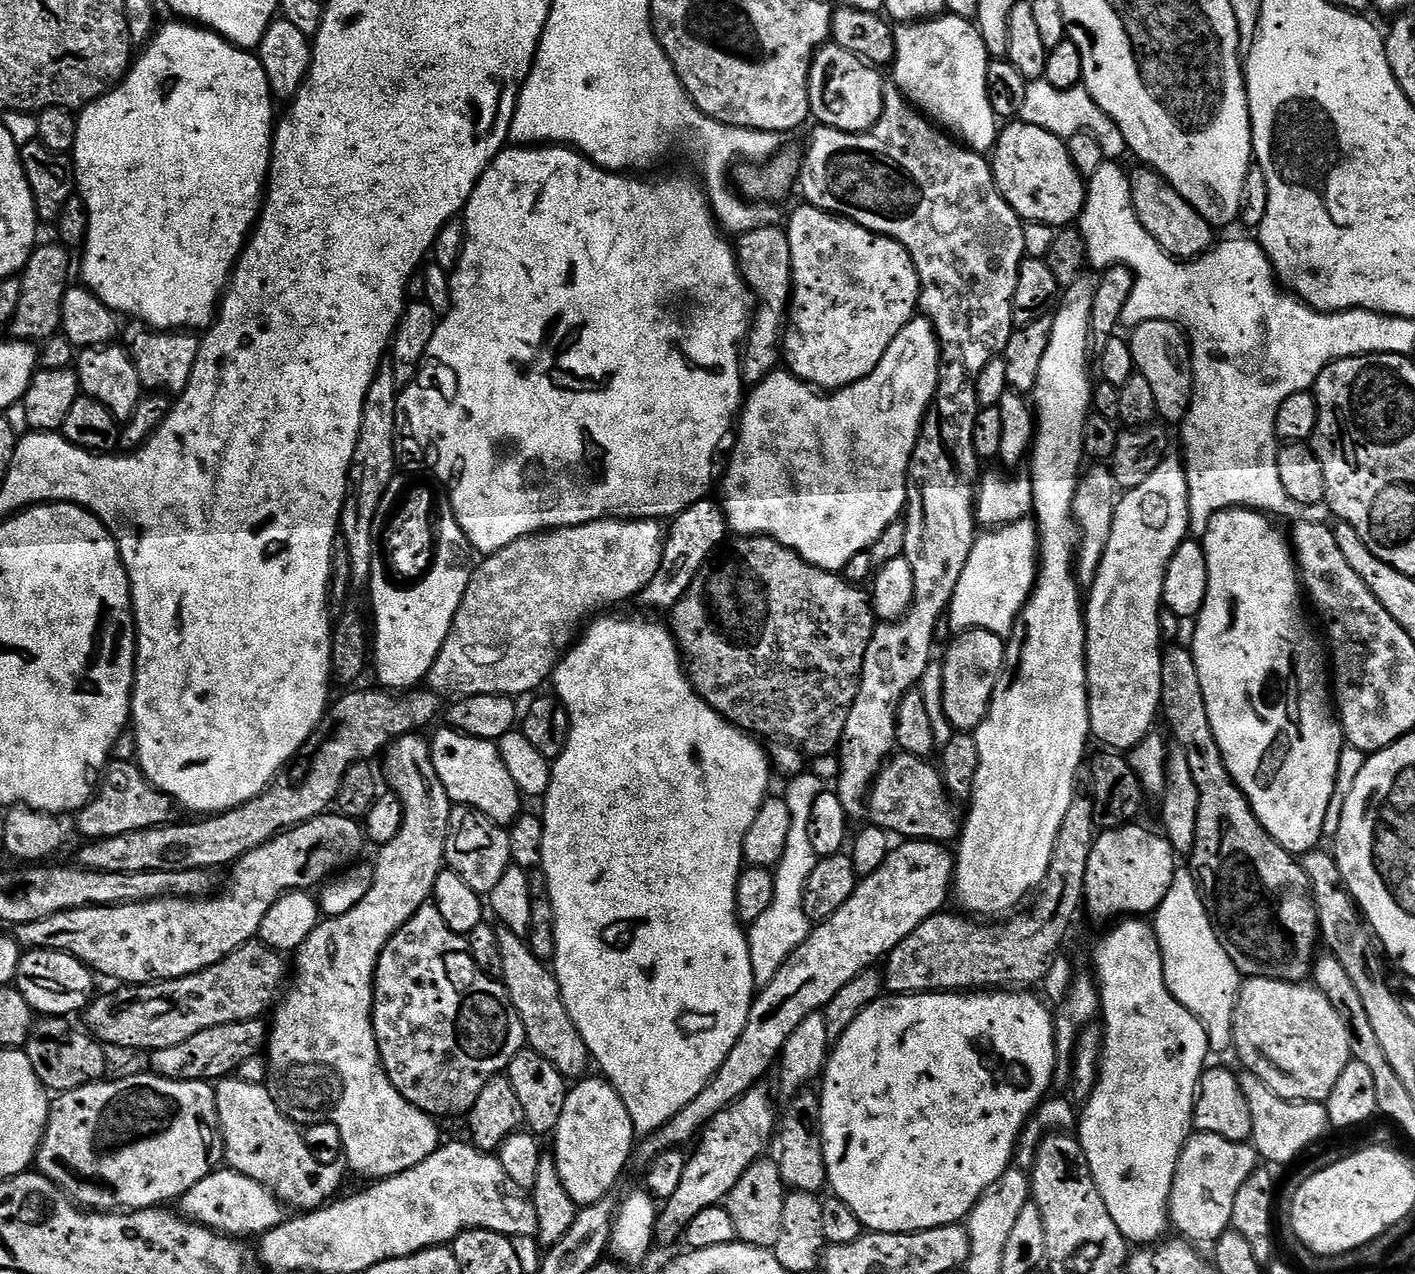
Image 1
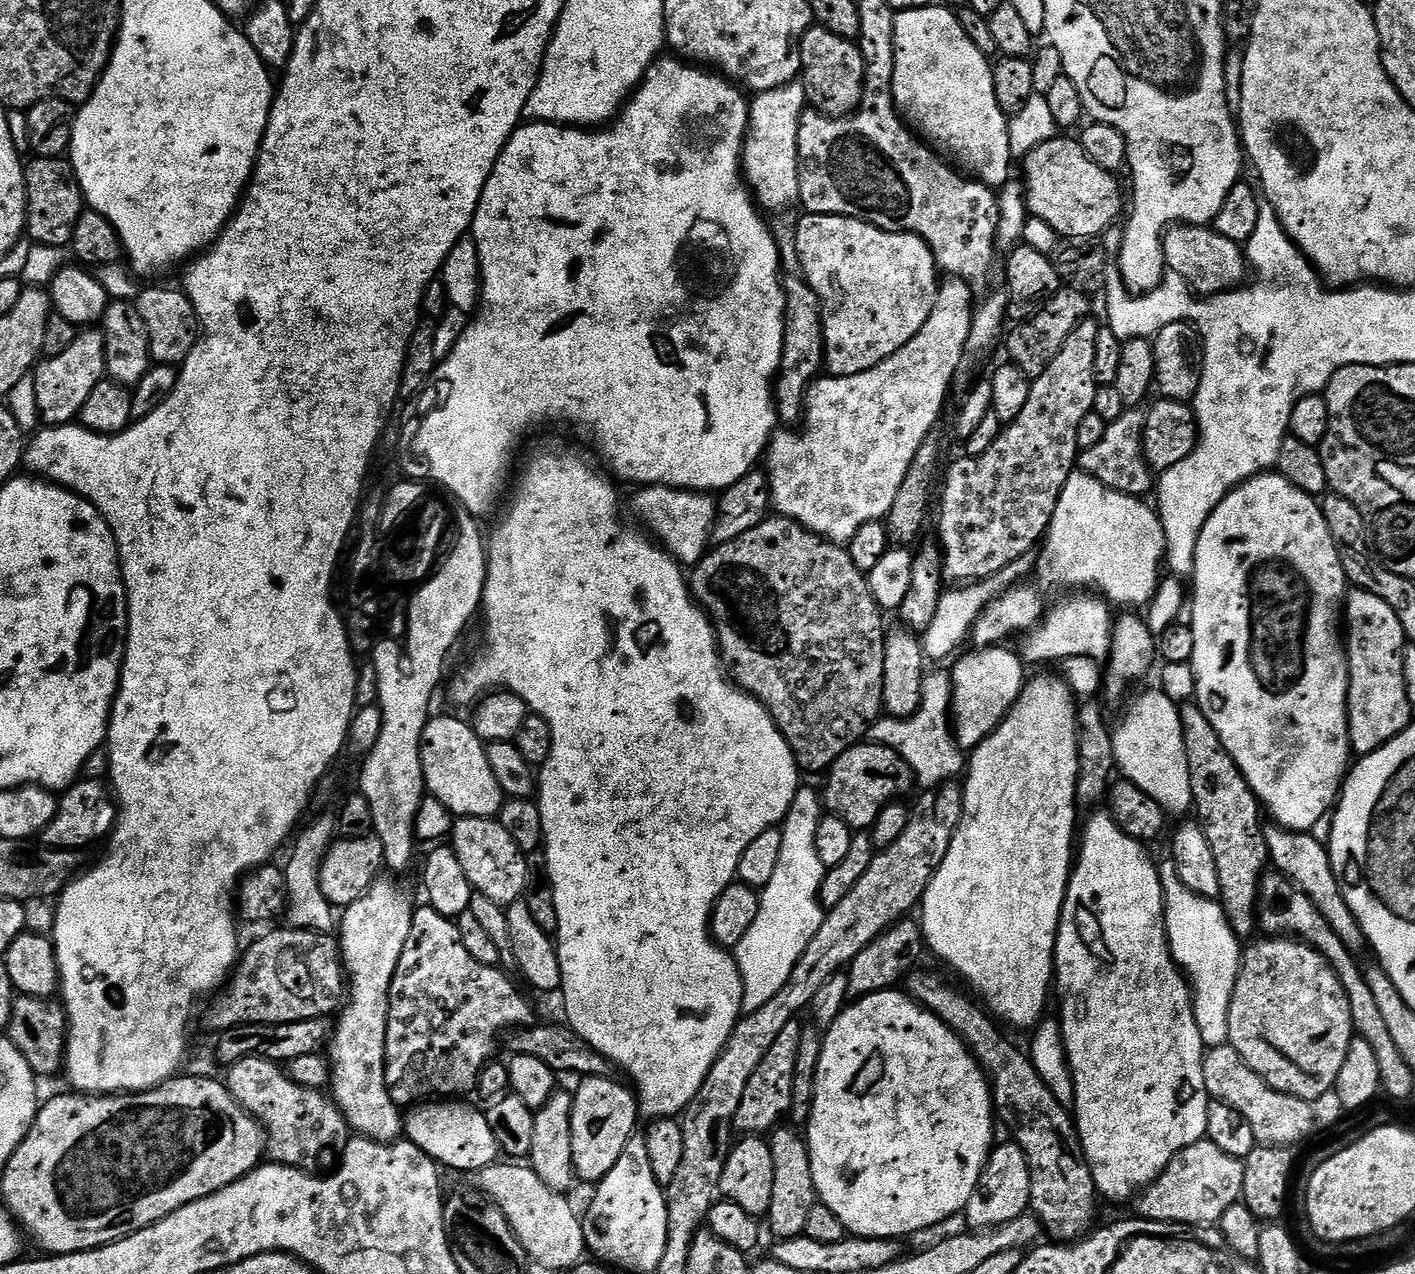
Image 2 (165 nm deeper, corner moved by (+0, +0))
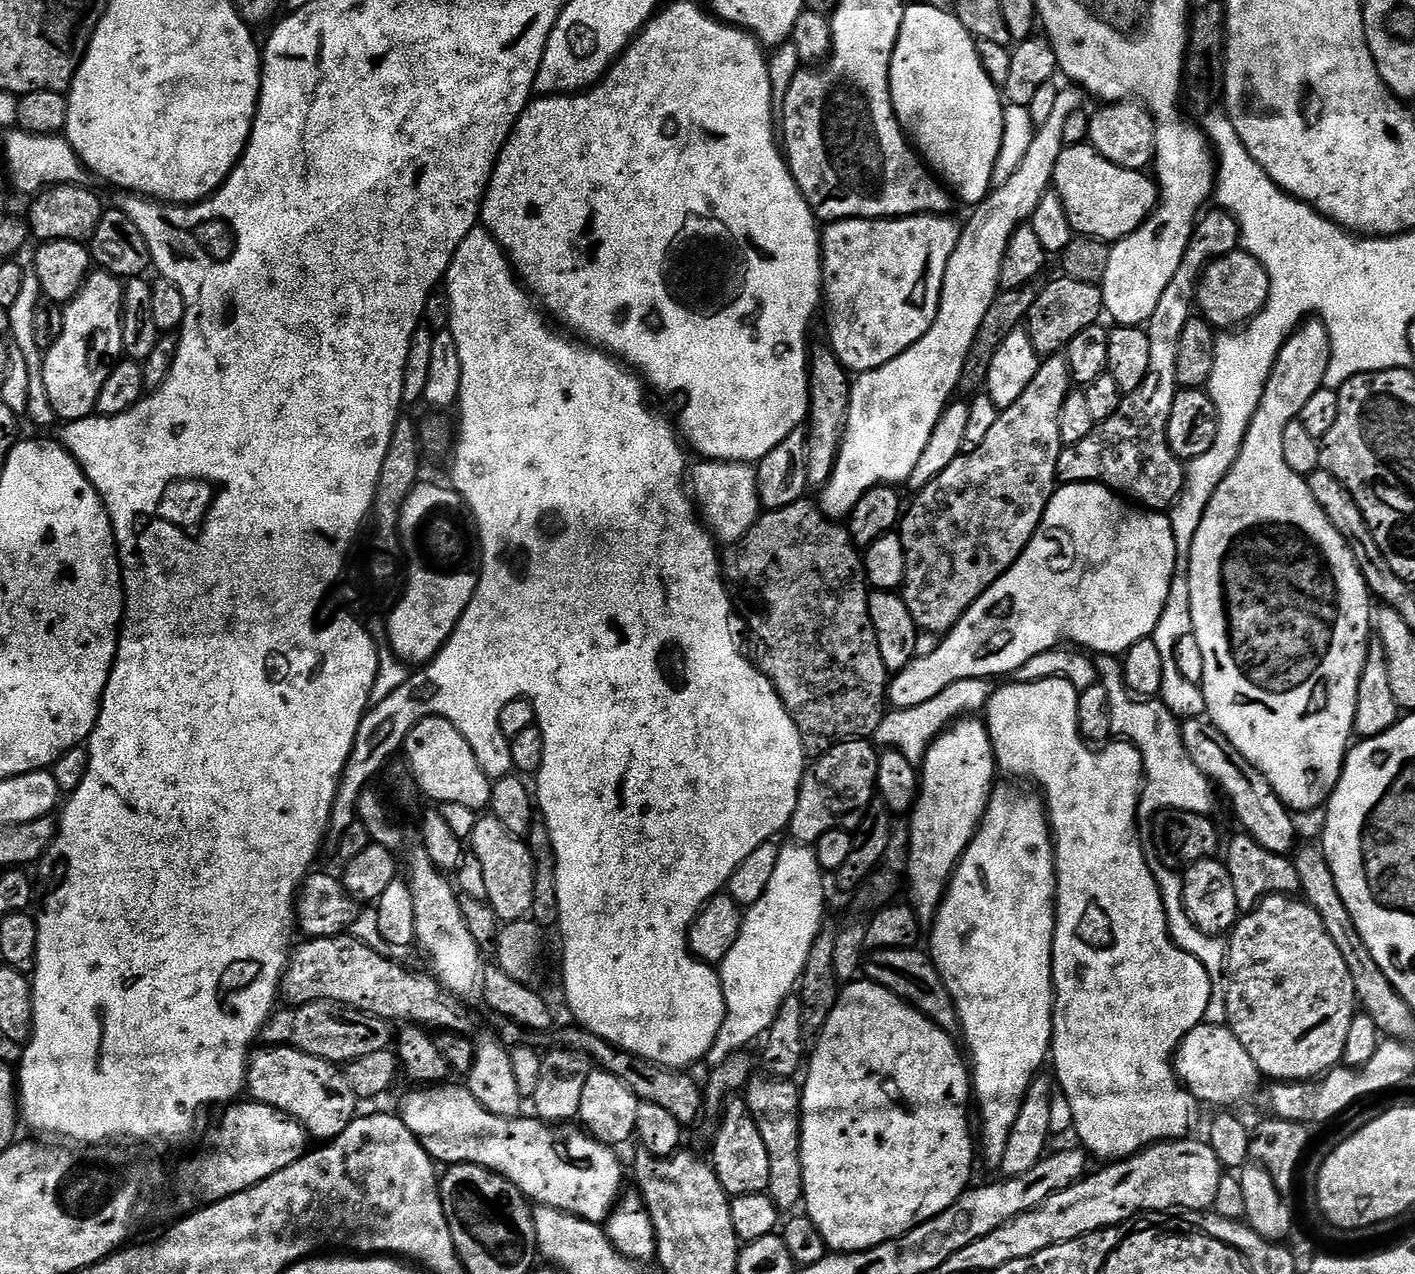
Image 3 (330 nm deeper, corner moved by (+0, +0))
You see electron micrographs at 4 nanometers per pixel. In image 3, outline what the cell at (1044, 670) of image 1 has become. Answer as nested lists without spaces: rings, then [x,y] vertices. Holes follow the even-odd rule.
[[[1003,782],[997,783],[992,789],[992,797],[988,799],[988,808],[984,817],[980,819],[980,828],[974,834],[970,846],[956,864],[956,870],[948,881],[944,898],[936,915],[931,921],[932,948],[930,955],[936,964],[938,974],[950,990],[950,998],[956,1007],[956,1017],[960,1020],[962,1044],[970,1057],[970,1079],[974,1093],[974,1104],[980,1107],[980,1132],[978,1128],[978,1152],[984,1155],[984,1160],[993,1170],[999,1169],[1002,1154],[1006,1154],[1006,1142],[1010,1142],[1010,1130],[1014,1130],[1014,1122],[1018,1122],[1018,1110],[1022,1110],[1022,1102],[1026,1098],[1029,1086],[1036,1079],[1040,1068],[1050,1056],[1052,1047],[1052,943],[1056,937],[1056,850],[1052,847],[1052,838],[1048,827],[1048,813],[1044,807],[1043,799],[1035,791],[1027,792],[1027,787],[1016,786],[1011,788]]]

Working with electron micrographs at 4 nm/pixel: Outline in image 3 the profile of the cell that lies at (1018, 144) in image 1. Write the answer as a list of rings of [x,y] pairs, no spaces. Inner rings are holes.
[[[1069,144],[1058,154],[1058,166],[1054,166],[1052,175],[1052,188],[1062,200],[1062,206],[1066,208],[1066,214],[1070,218],[1070,226],[1073,233],[1081,237],[1092,237],[1095,240],[1115,242],[1124,237],[1134,234],[1144,221],[1151,216],[1158,203],[1158,185],[1151,175],[1143,171],[1135,172],[1129,168],[1118,166],[1102,154],[1091,144]]]

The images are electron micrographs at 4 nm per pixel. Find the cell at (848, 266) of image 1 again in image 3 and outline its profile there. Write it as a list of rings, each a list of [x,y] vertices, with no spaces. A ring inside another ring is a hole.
[[[921,214],[918,216],[901,216],[899,218],[881,218],[878,220],[862,220],[859,218],[849,218],[846,220],[833,220],[820,233],[820,270],[824,273],[824,286],[822,289],[822,300],[826,305],[826,312],[828,308],[828,337],[827,343],[830,345],[832,353],[836,355],[842,362],[842,366],[848,369],[849,373],[859,374],[862,372],[869,372],[870,370],[878,370],[882,366],[886,366],[886,362],[890,362],[894,358],[898,358],[898,354],[902,354],[906,350],[910,350],[910,346],[914,346],[914,342],[918,342],[923,336],[928,333],[930,326],[934,322],[934,318],[940,309],[940,295],[942,294],[942,282],[946,278],[946,266],[950,262],[950,254],[954,254],[954,250],[958,246],[958,238],[960,237],[961,225],[955,224],[952,220],[947,220],[949,217],[944,214]]]

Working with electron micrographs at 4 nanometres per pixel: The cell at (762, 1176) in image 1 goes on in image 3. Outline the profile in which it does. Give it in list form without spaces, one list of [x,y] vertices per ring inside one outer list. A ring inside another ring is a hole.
[[[743,1098],[729,1099],[723,1105],[718,1123],[720,1128],[718,1124],[711,1141],[712,1156],[710,1155],[710,1163],[718,1182],[722,1182],[729,1197],[767,1192],[770,1186],[770,1154],[766,1154],[762,1134],[758,1134],[758,1126],[754,1126],[754,1118]]]

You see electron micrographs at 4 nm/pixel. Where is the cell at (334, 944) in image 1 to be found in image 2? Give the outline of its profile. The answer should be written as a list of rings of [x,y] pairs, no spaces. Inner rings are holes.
[[[383,880],[373,884],[365,896],[358,898],[358,902],[343,909],[344,921],[341,924],[339,921],[338,924],[340,954],[344,957],[345,973],[350,977],[350,999],[339,1013],[340,1021],[334,1024],[334,1031],[326,1048],[326,1059],[332,1070],[330,1095],[339,1106],[340,1113],[346,1118],[349,1129],[357,1137],[375,1140],[377,1144],[391,1144],[401,1139],[404,1131],[404,1116],[390,1098],[384,1077],[386,1026],[390,1006],[390,986],[394,978],[394,970],[398,970],[398,958],[402,958],[406,938],[410,938],[414,903],[412,904],[411,898],[398,885]]]

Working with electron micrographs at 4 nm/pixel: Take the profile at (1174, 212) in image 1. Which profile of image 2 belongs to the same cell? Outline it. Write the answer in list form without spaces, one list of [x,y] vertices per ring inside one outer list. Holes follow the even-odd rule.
[[[1181,224],[1169,227],[1164,233],[1164,262],[1171,275],[1180,277],[1197,297],[1217,296],[1220,292],[1231,292],[1245,283],[1246,256],[1241,245],[1218,234],[1215,227],[1198,224]]]

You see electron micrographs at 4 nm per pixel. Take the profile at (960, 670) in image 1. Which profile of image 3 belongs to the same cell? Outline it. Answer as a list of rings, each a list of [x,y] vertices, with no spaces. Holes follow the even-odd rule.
[[[1051,676],[1045,680],[1035,680],[1029,684],[1023,682],[1015,683],[1016,684],[1004,684],[1001,688],[997,687],[995,691],[993,691],[992,697],[990,697],[986,705],[986,713],[988,712],[988,716],[986,715],[986,723],[999,771],[1004,773],[1010,771],[1011,768],[1020,768],[1016,772],[1017,778],[1020,779],[1017,781],[1028,782],[1024,780],[1032,779],[1033,782],[1037,784],[1035,787],[1042,793],[1044,807],[1048,813],[1048,827],[1052,838],[1052,847],[1056,850],[1056,937],[1052,943],[1052,990],[1054,999],[1052,1001],[1052,1047],[1050,1049],[1050,1064],[1053,1064],[1053,1066],[1056,1067],[1056,1072],[1054,1071],[1054,1080],[1058,1085],[1059,1091],[1063,1092],[1066,1102],[1070,1102],[1070,1114],[1072,1115],[1074,1136],[1077,1136],[1077,1138],[1081,1140],[1079,1143],[1082,1145],[1083,1151],[1091,1154],[1093,1157],[1096,1155],[1098,1159],[1104,1160],[1100,1162],[1115,1162],[1124,1160],[1128,1156],[1133,1156],[1136,1152],[1140,1152],[1143,1148],[1149,1148],[1152,1144],[1163,1144],[1165,1140],[1182,1140],[1193,1135],[1192,1127],[1200,1120],[1202,1105],[1200,1101],[1194,1099],[1190,1093],[1188,1093],[1188,1089],[1180,1083],[1180,1077],[1176,1074],[1173,1060],[1176,1049],[1179,1048],[1180,1043],[1186,1038],[1186,1034],[1190,1034],[1190,1030],[1194,1030],[1200,1024],[1205,1023],[1204,1015],[1206,1014],[1206,1006],[1209,1005],[1211,996],[1211,976],[1207,973],[1206,966],[1204,966],[1202,962],[1184,952],[1176,945],[1175,941],[1172,940],[1172,936],[1168,932],[1167,914],[1163,906],[1163,895],[1160,892],[1158,882],[1154,880],[1154,874],[1150,872],[1150,867],[1147,865],[1149,857],[1144,854],[1142,849],[1140,849],[1140,840],[1136,837],[1136,816],[1138,817],[1138,813],[1140,812],[1140,793],[1144,786],[1144,759],[1142,758],[1142,754],[1136,748],[1135,744],[1130,744],[1123,738],[1117,739],[1115,742],[1105,743],[1103,746],[1097,748],[1093,747],[1089,741],[1085,740],[1084,736],[1080,733],[1080,727],[1078,726],[1078,698],[1080,697],[1080,693],[1077,692],[1076,687],[1070,682],[1066,682],[1057,676]]]

